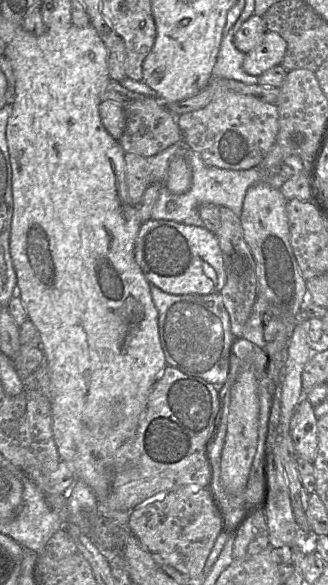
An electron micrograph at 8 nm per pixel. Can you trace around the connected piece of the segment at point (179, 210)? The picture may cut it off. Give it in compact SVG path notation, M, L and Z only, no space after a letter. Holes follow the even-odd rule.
M184 141L177 142L155 155L147 157L147 160L151 167L151 183L162 184L156 203L150 214L151 219L171 220L181 224L194 225L198 227L204 227L203 221L199 215L199 207L202 204L213 204L217 207L227 207L231 209L236 216L240 217L244 197L249 187L258 183L264 183L272 188L280 189L284 182L290 178L277 174L268 174L260 168L230 170L209 165L205 163ZM176 156L181 156L187 161L192 175L189 190L180 195L172 194L164 186L169 164Z

